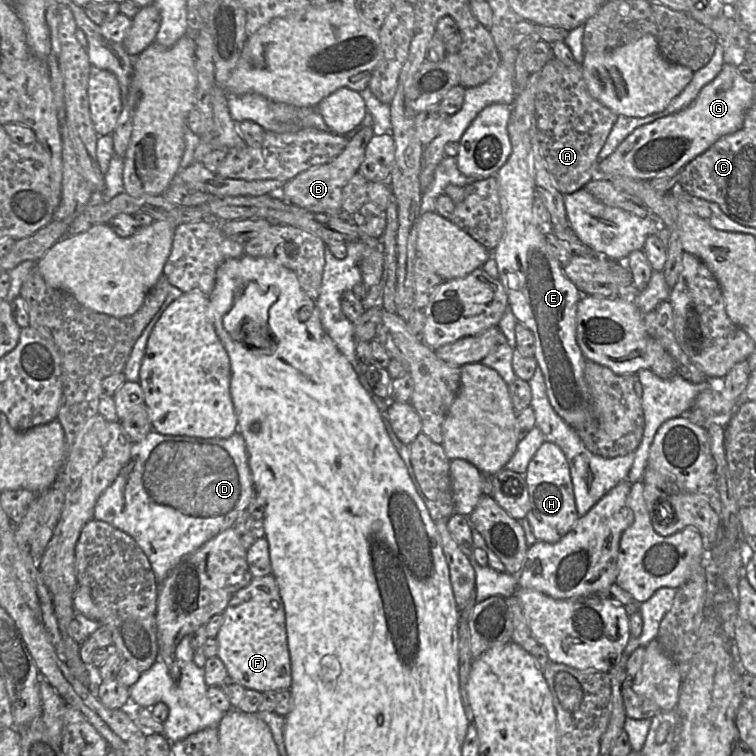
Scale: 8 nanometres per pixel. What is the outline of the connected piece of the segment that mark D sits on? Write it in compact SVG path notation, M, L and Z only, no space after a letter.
M238 429L228 439L202 439L188 436L171 436L152 431L140 442L133 443L131 459L120 471L114 482L106 488L98 498L94 509L94 519L108 522L134 539L148 557L156 581L160 585L184 555L202 546L220 532L232 527L239 514L247 508L254 496L256 496L256 493L249 466L248 451L245 439Z

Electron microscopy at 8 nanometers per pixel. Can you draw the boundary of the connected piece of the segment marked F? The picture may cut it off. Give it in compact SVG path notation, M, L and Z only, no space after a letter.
M273 574L252 578L248 585L239 589L231 597L222 615L223 622L215 639L218 642L217 656L225 665L228 675L245 689L253 689L259 692L275 692L280 689L291 688L292 667L287 642L285 607Z

